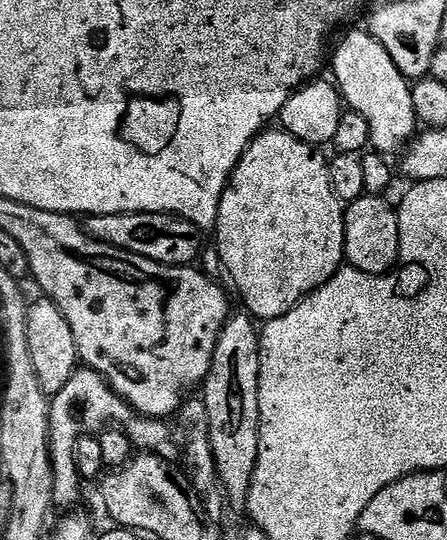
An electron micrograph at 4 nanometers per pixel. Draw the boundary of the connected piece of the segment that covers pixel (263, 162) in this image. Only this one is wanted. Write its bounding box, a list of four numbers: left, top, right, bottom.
[214,130,345,322]

